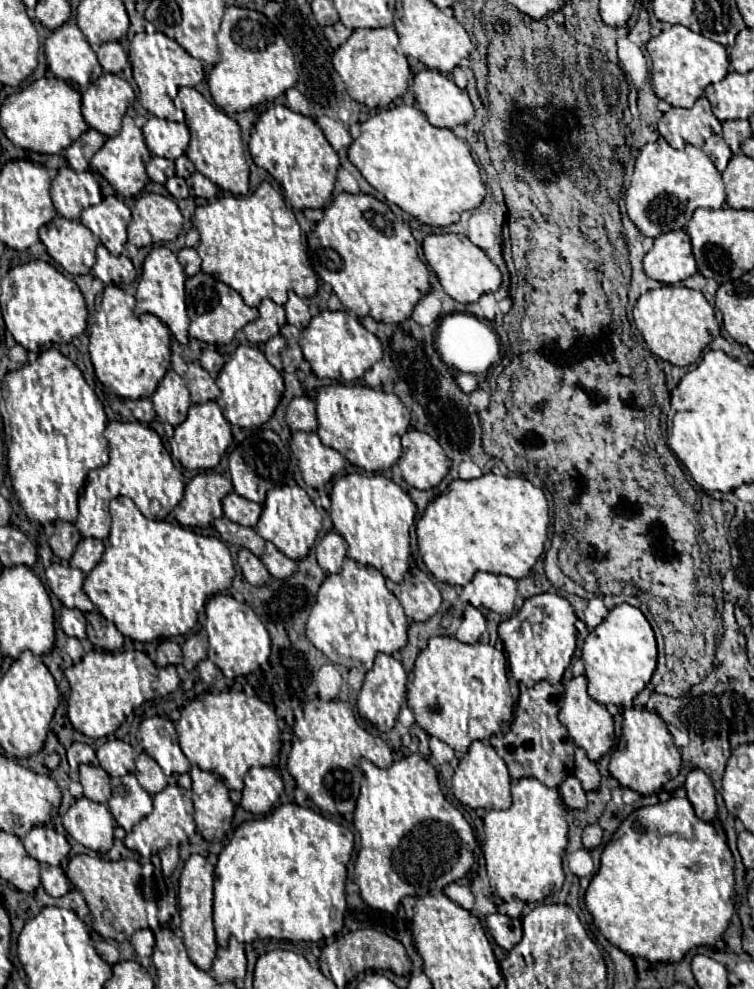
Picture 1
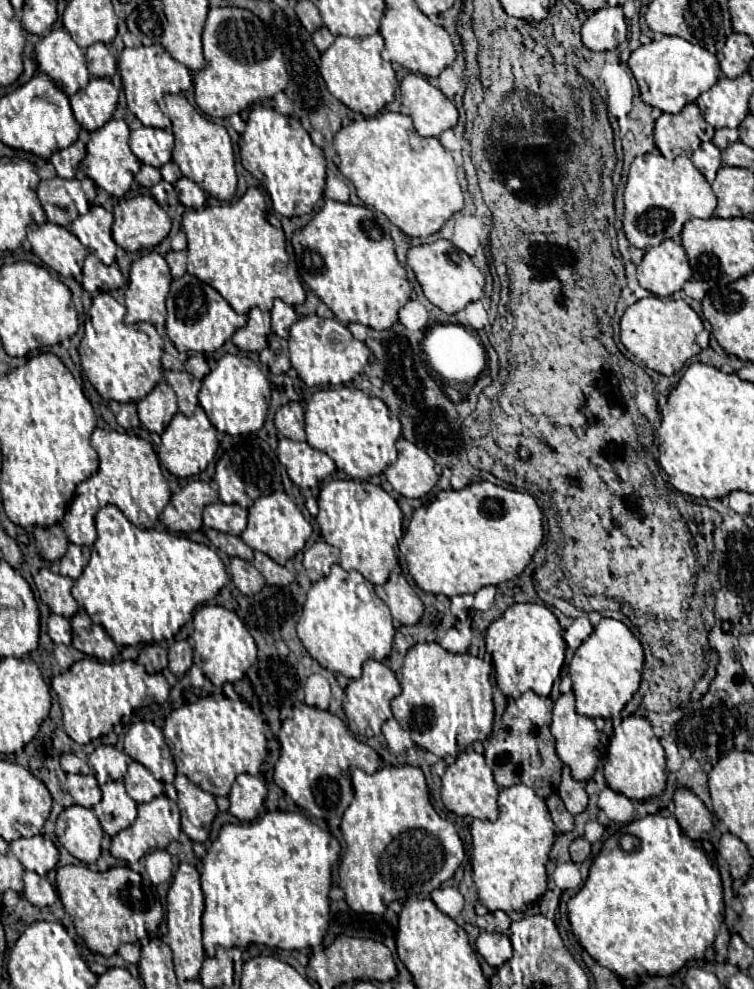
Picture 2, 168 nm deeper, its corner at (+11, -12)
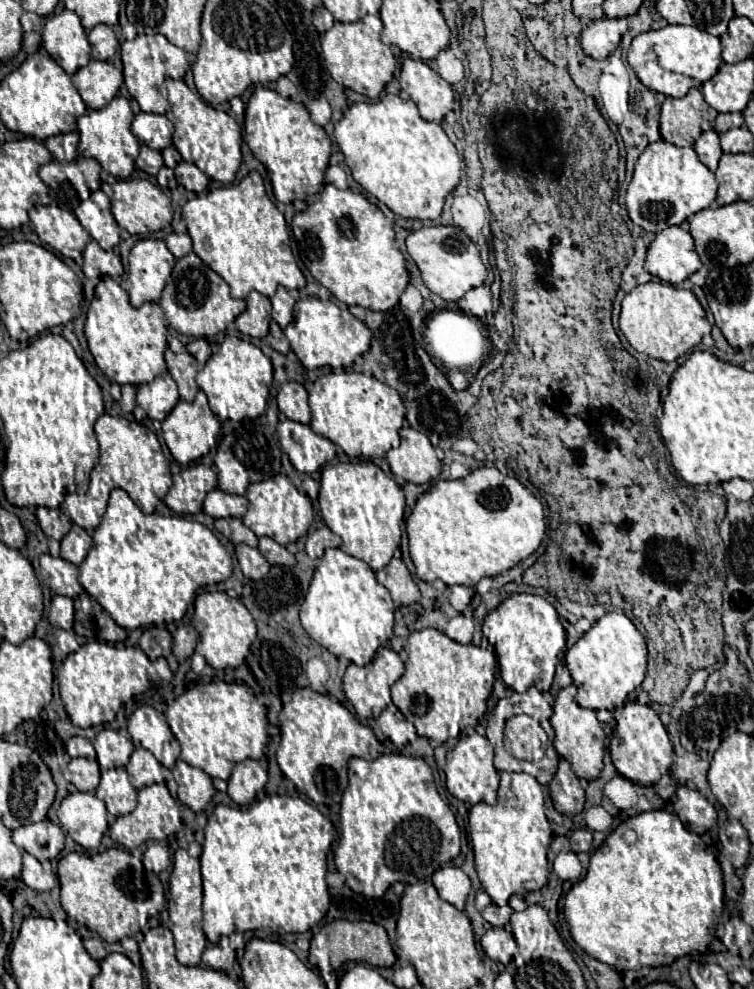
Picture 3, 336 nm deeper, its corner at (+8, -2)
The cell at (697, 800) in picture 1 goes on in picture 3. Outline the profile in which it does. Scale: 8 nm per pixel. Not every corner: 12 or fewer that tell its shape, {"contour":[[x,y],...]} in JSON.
{"contour":[[679,786],[673,812],[695,834],[715,822],[715,808],[697,792]]}

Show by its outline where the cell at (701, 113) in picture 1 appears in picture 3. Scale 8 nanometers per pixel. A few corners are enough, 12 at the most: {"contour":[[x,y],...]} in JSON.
{"contour":[[697,88],[665,98],[661,136],[693,146],[718,112]]}

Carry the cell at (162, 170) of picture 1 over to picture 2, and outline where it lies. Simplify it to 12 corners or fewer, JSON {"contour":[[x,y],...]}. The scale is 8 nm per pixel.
{"contour":[[140,166],[136,182],[152,188],[160,182],[160,170],[154,166]]}

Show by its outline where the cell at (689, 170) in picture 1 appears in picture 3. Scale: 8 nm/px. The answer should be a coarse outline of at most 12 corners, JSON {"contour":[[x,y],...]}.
{"contour":[[693,148],[641,152],[625,208],[661,232],[713,206],[713,172]]}

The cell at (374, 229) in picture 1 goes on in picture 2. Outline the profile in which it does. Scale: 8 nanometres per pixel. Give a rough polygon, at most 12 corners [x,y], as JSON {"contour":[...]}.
{"contour":[[326,200],[292,246],[344,324],[386,330],[412,286],[390,228]]}

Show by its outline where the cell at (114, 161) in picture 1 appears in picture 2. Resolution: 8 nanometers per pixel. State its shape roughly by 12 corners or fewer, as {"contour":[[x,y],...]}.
{"contour":[[110,120],[90,132],[80,170],[124,198],[140,160],[130,128]]}

